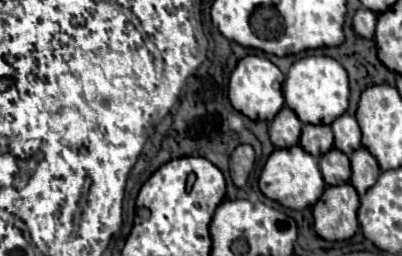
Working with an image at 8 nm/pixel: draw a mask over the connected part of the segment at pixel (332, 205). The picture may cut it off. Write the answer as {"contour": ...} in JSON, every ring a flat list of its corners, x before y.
{"contour":[[352,184,326,188,312,212,314,230,324,240,348,240,358,230,358,194]]}

